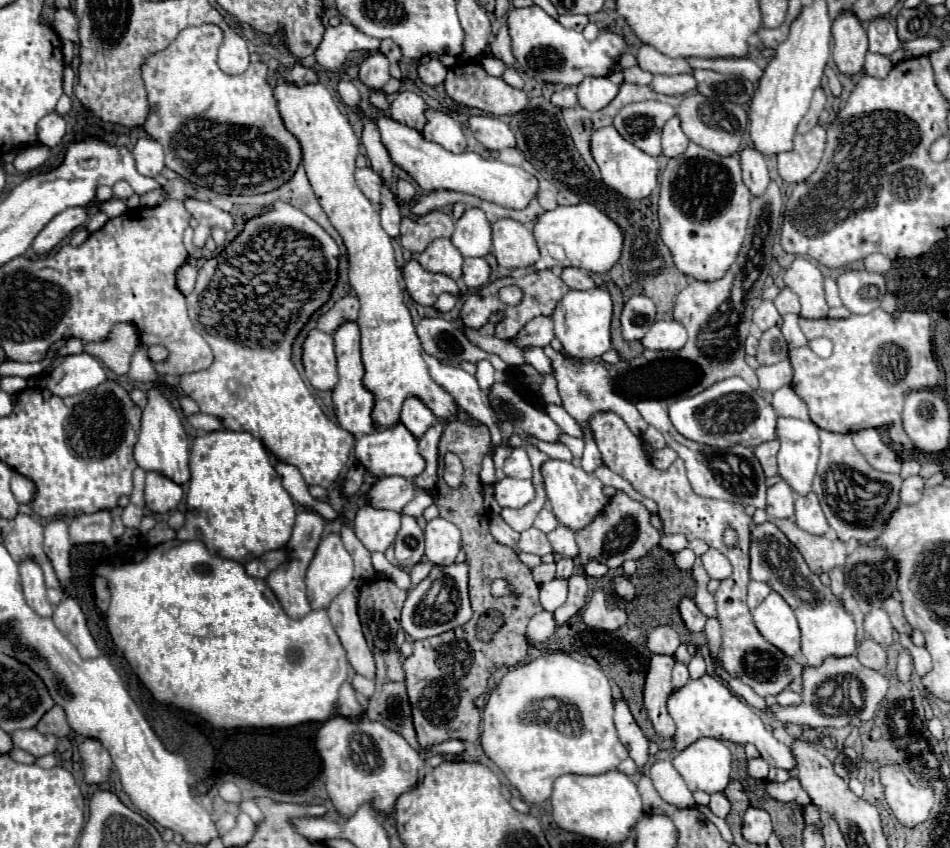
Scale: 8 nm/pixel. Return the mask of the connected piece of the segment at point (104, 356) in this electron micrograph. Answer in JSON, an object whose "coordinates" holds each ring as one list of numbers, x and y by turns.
{"coordinates":[[118,324,108,340,104,342,90,342,84,346,86,354,100,358,106,368,114,374,122,376,130,370,130,358,138,346,138,330,132,324]]}

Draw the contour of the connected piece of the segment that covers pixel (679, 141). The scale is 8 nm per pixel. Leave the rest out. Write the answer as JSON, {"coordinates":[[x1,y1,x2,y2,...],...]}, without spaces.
{"coordinates":[[676,116,670,118,662,128,662,154,666,158,680,156,680,154,684,154,688,142,690,140,686,138,686,134,680,128,680,120]]}

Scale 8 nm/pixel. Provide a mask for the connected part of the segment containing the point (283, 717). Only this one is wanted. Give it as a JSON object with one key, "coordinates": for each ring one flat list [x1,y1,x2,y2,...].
{"coordinates":[[200,540,192,542,180,542,174,548,166,550,164,546,156,546,148,552,148,556,138,564,112,564,112,566,100,566,96,574,104,574,110,582,112,598,106,612,108,630,114,640,114,644,122,650,132,670,138,674,142,684,152,692,152,696,162,702,164,706,176,706,182,710,188,710,206,722,210,722,214,728,292,728,296,724,304,722,326,722,336,708,338,690,340,686,350,678,350,664,346,660,346,650,336,636,332,622,328,618,326,610,312,610,304,618,292,620,276,600,274,592,268,588,268,584,260,578,252,578,246,574,244,566,240,562,230,562,220,556,212,556,206,546]]}

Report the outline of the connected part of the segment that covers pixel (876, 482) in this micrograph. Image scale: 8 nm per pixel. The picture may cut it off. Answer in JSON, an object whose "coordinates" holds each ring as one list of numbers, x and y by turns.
{"coordinates":[[818,428,820,432,820,462,814,476,812,490,820,500,828,524,834,528,840,540,858,538,868,544,880,536,890,514,900,504,898,492,902,478,898,474,886,474,874,470,866,458,856,450,850,434,834,434]]}

